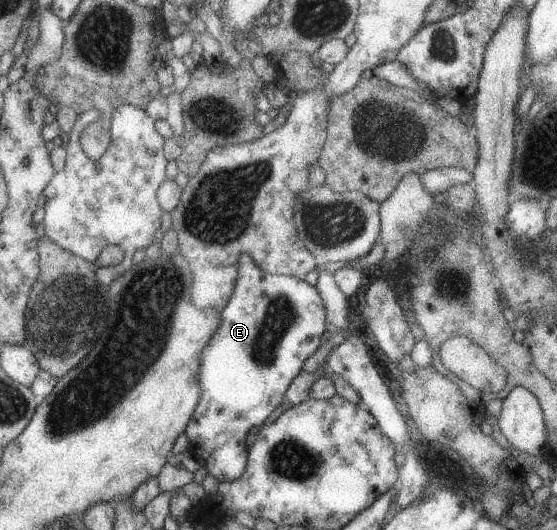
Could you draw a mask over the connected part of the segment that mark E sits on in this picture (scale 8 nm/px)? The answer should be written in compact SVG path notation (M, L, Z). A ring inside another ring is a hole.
M247 254L239 255L237 261L239 275L233 295L220 311L219 327L200 351L198 382L201 393L184 431L189 454L217 482L235 481L243 475L248 450L247 431L261 425L281 404L288 385L301 372L303 361L321 344L321 335L325 332L325 307L314 285L293 276L265 273Z

